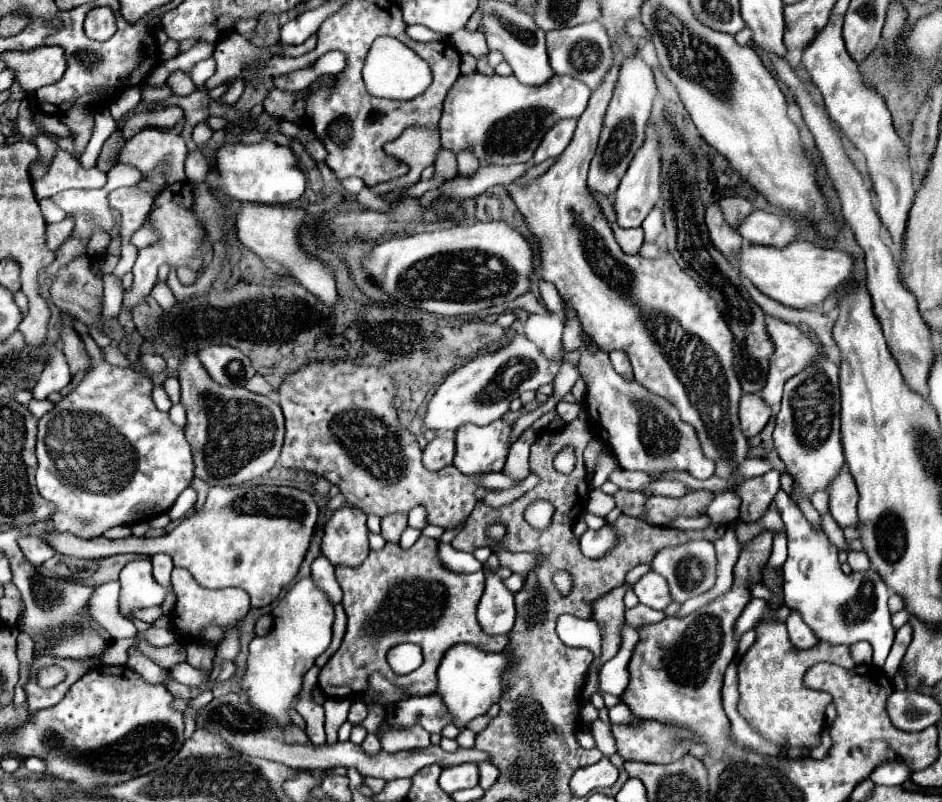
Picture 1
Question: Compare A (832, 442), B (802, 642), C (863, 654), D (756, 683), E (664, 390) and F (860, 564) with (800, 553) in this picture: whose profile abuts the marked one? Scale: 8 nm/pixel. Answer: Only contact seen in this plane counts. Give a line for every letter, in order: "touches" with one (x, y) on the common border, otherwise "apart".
A: touches (792, 500)
B: touches (806, 623)
C: touches (871, 646)
D: touches (835, 643)
E: touches (775, 495)
F: touches (862, 571)

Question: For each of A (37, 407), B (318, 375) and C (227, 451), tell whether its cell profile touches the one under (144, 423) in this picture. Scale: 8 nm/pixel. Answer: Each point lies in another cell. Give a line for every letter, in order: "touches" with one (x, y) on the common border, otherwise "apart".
A: touches (47, 412)
B: apart
C: touches (191, 451)

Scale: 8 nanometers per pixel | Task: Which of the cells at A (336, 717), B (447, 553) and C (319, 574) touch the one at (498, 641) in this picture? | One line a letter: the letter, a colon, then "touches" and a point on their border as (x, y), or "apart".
A: touches (339, 697)
B: touches (449, 568)
C: touches (338, 583)

